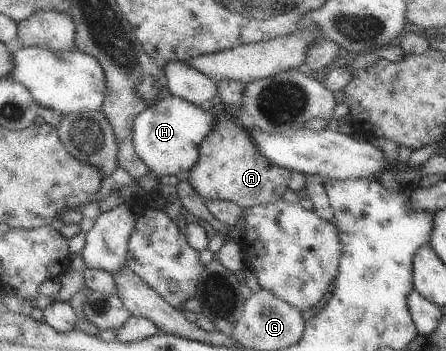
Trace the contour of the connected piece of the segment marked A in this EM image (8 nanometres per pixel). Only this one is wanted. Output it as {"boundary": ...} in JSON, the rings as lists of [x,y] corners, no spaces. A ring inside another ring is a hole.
{"boundary":[[[226,110],[215,117],[214,128],[200,145],[198,164],[187,174],[192,188],[206,200],[230,200],[243,209],[278,202],[288,190],[293,172],[268,162],[254,146],[249,128],[240,119]]]}

